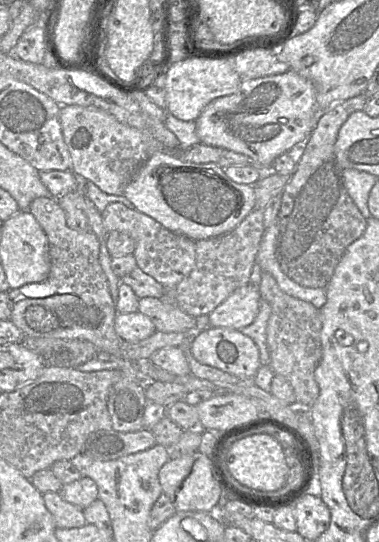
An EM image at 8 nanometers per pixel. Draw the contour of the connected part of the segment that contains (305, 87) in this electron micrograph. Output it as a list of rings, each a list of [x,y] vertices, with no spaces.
[[[289,69],[282,74],[241,80],[238,90],[212,100],[195,120],[196,132],[206,145],[222,147],[245,154],[261,165],[263,172],[272,171],[275,158],[307,142],[319,118],[314,85],[297,72]]]

